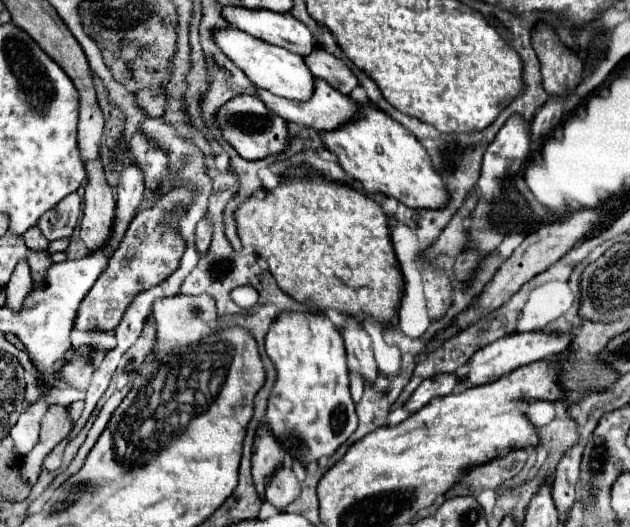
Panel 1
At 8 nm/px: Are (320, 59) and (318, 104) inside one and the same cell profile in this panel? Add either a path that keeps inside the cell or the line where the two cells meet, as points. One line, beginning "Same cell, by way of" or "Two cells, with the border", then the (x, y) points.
Two cells, with the border (314, 78), (324, 79), (329, 85), (334, 86), (335, 89), (349, 96)

